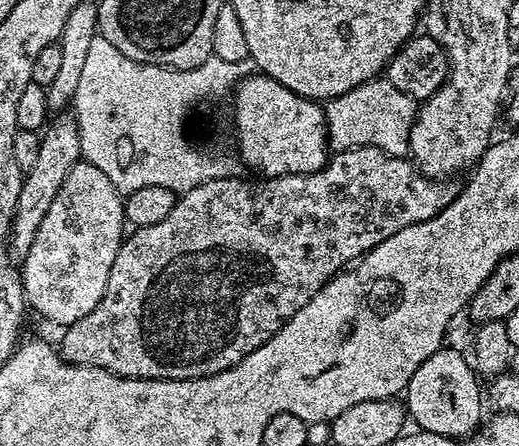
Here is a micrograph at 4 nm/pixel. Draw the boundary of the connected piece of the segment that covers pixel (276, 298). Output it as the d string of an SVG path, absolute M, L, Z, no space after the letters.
M346 148L337 151L323 168L305 176L270 176L267 178L252 178L256 180L239 180L236 176L225 174L218 180L194 186L189 192L183 193L177 199L174 210L163 222L154 226L137 228L125 235L118 254L114 258L114 266L110 266L110 279L106 281L106 294L102 294L102 302L86 314L78 322L67 325L63 329L64 337L58 343L58 351L64 359L72 364L89 364L119 376L129 376L135 380L197 380L203 376L213 376L246 358L258 346L262 346L318 290L322 290L353 262L365 256L374 246L386 242L386 238L394 238L398 230L406 230L406 226L414 226L418 222L426 222L442 211L450 202L454 202L460 193L461 185L455 184L452 178L433 178L425 176L411 159L404 156L392 156L380 148Z

